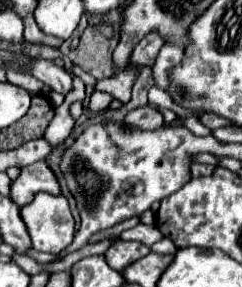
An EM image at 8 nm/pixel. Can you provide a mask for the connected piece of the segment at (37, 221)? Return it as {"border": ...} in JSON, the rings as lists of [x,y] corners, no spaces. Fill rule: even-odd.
{"border":[[[37,193],[29,205],[21,207],[21,217],[35,251],[59,255],[73,241],[75,219],[63,195]]]}

